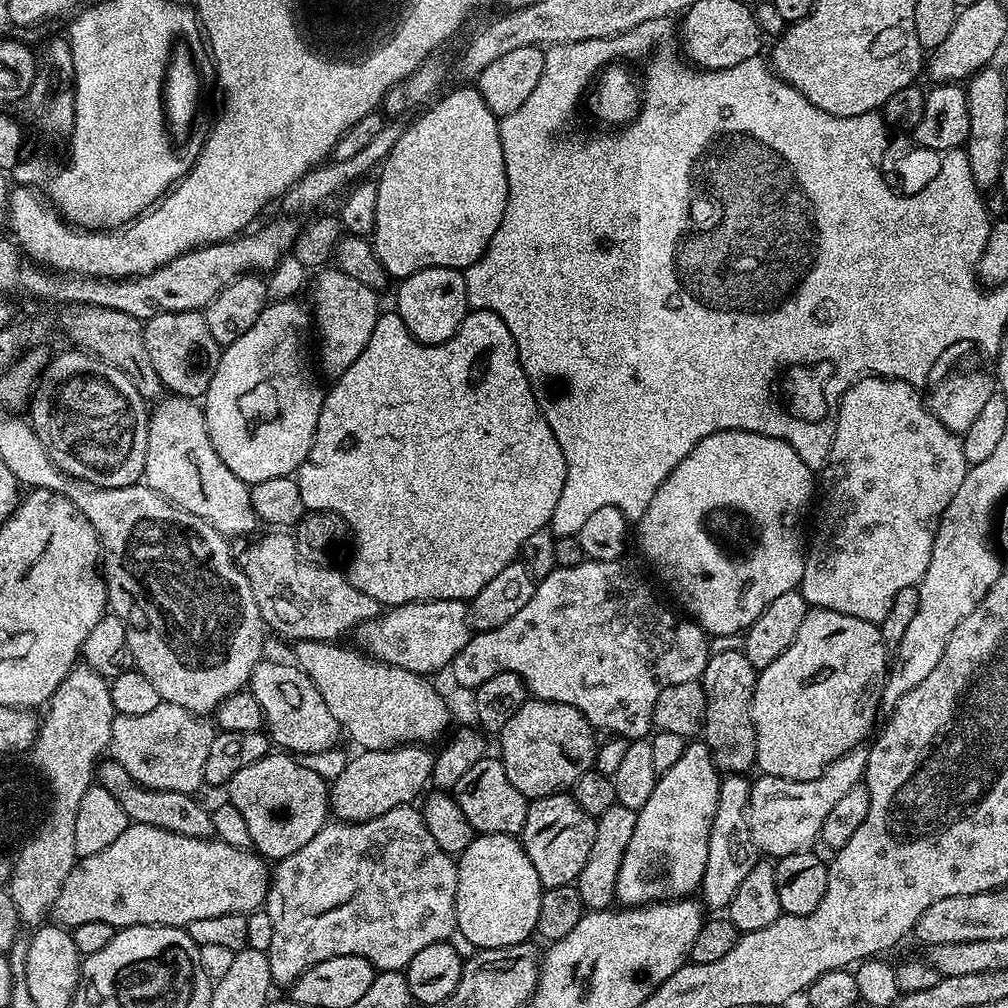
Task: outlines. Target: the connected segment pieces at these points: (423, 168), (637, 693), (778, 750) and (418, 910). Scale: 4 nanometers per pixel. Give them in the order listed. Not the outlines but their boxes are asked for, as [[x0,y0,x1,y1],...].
[[370,87,508,278],[450,558,710,742],[752,608,890,780],[266,806,458,986]]

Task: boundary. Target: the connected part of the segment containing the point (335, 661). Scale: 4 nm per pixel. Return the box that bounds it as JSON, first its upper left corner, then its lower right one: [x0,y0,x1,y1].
[294,640,450,751]

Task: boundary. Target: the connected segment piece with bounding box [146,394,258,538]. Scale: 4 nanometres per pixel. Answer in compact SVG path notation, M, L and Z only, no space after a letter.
M171 394L165 395L155 407L148 418L148 487L162 494L171 504L208 521L225 538L255 533L258 521L250 502L249 485L218 458L210 442L203 407L195 399Z

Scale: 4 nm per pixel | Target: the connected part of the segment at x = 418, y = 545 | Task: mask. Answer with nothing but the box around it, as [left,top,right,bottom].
[294,308,566,606]

